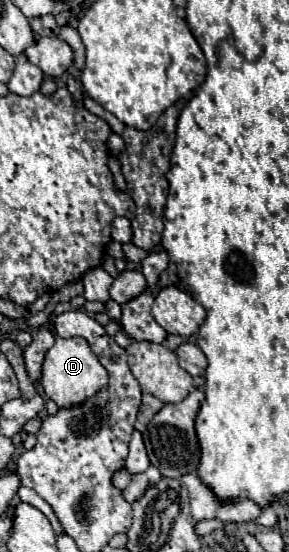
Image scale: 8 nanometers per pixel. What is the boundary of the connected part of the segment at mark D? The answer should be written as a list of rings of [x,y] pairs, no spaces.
[[[55,334],[55,346],[47,352],[43,362],[41,386],[45,396],[53,400],[59,408],[73,408],[75,404],[83,404],[99,390],[107,388],[107,370],[101,366],[97,356],[91,352],[85,338],[59,338]]]

